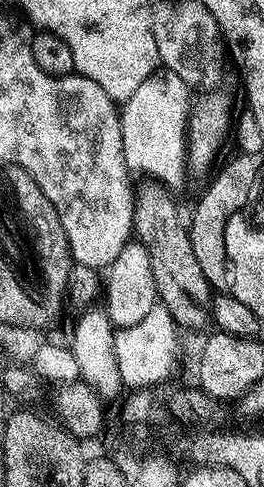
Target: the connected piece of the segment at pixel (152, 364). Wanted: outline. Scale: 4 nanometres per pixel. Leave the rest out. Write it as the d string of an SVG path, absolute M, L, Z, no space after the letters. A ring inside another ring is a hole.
M156 307L127 329L120 329L114 335L116 363L120 367L120 379L127 390L158 387L178 369L178 336L180 330L175 325L168 310Z

